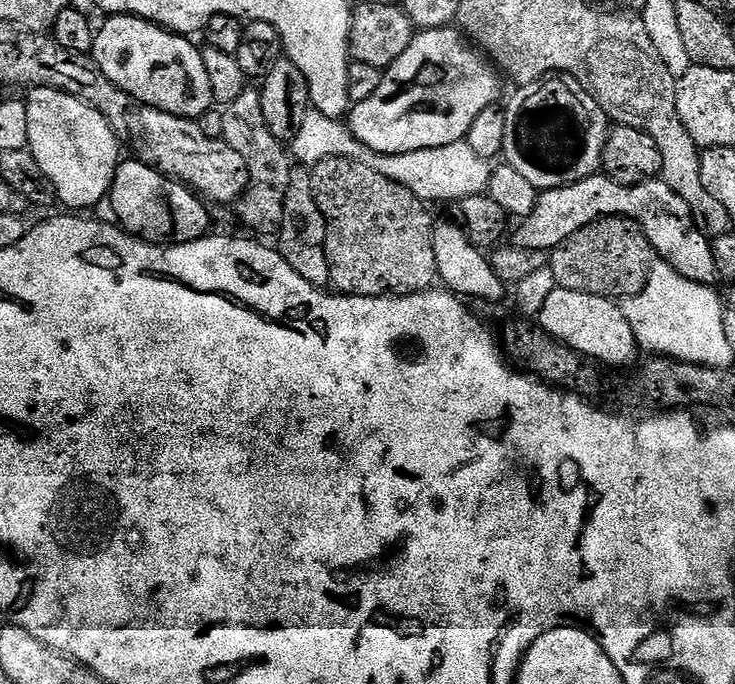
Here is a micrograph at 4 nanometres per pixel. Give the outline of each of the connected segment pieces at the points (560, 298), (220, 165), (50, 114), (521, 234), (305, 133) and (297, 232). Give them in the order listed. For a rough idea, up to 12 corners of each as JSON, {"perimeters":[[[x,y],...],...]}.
{"perimeters":[[[556,287],[538,323],[612,370],[638,353],[623,307]],[[135,113],[143,159],[208,202],[248,189],[238,150],[196,120]],[[57,88],[26,96],[27,151],[68,210],[95,209],[117,129]],[[597,174],[541,191],[515,247],[551,253],[625,216],[653,253],[705,283],[712,240],[663,178]],[[309,107],[295,159],[357,160],[419,200],[479,196],[493,170],[464,140],[375,152]],[[293,167],[278,251],[306,282],[330,284],[328,223],[311,171]]]}

